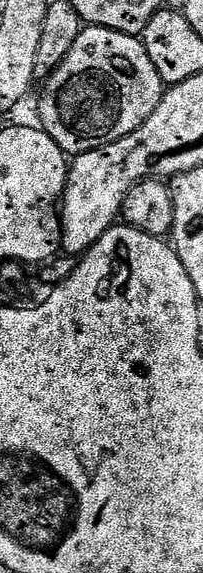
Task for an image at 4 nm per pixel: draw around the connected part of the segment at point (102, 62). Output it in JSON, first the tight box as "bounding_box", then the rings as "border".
{"bounding_box":[40,25,163,155],"border":[[[98,25],[82,28],[79,39],[75,39],[75,47],[67,51],[67,59],[63,59],[63,63],[44,78],[43,85],[40,128],[51,135],[67,155],[102,149],[107,143],[115,143],[131,135],[131,131],[155,112],[163,96],[161,76],[159,71],[155,71],[155,63],[151,63],[151,55],[147,55],[144,40],[131,33],[120,33]]]}

